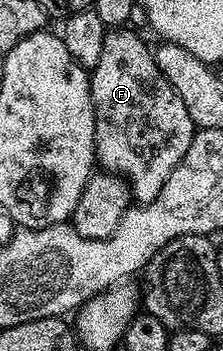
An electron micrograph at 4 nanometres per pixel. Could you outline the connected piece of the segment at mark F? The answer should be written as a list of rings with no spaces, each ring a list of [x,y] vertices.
[[[132,28],[109,29],[104,36],[102,57],[98,59],[96,66],[91,67],[90,81],[92,83],[92,107],[96,113],[96,161],[105,171],[118,173],[126,179],[128,185],[132,187],[133,199],[137,203],[143,204],[154,200],[154,196],[158,196],[158,192],[162,192],[162,184],[166,184],[170,172],[174,172],[174,168],[179,166],[181,160],[186,156],[186,152],[192,143],[192,137],[196,134],[198,127],[190,120],[190,112],[186,112],[186,104],[182,104],[182,96],[178,96],[178,92],[174,92],[170,80],[166,80],[166,76],[162,76],[162,72],[156,63],[155,53],[150,49],[150,46],[148,50],[147,44],[139,36],[140,34]]]

